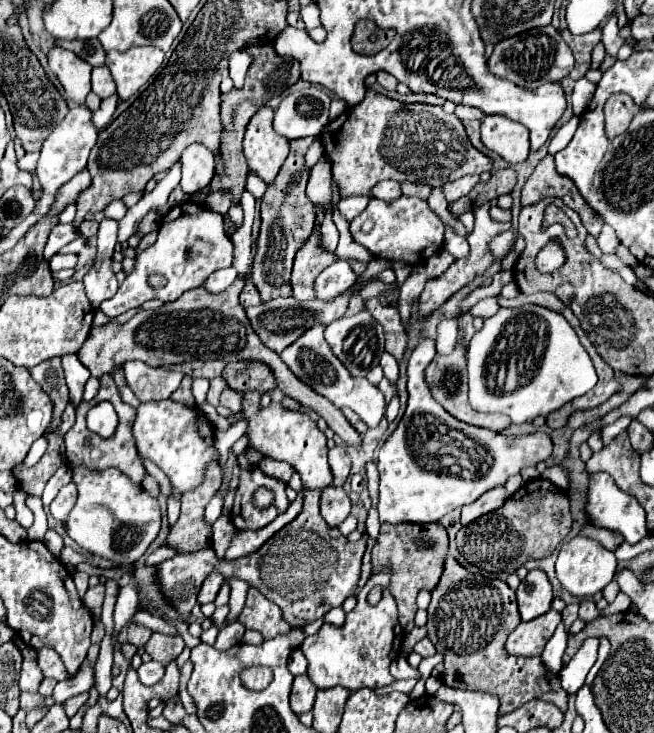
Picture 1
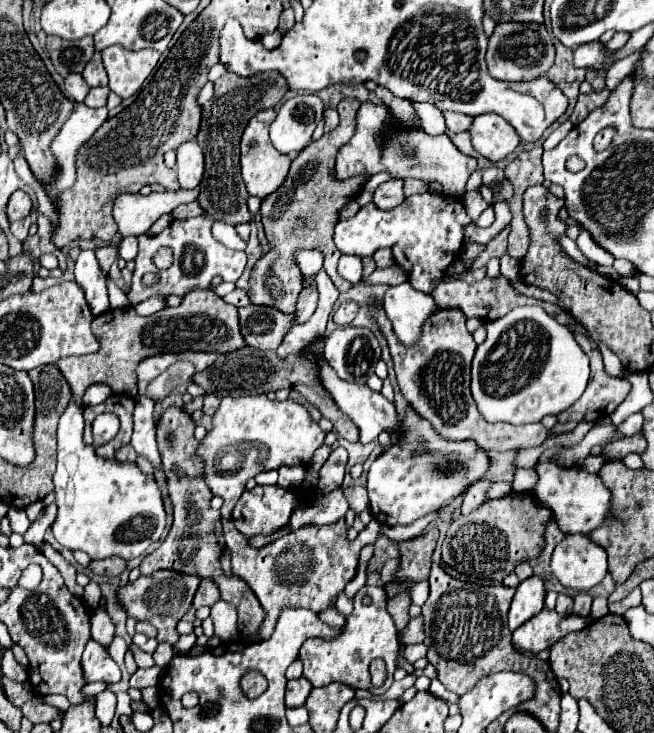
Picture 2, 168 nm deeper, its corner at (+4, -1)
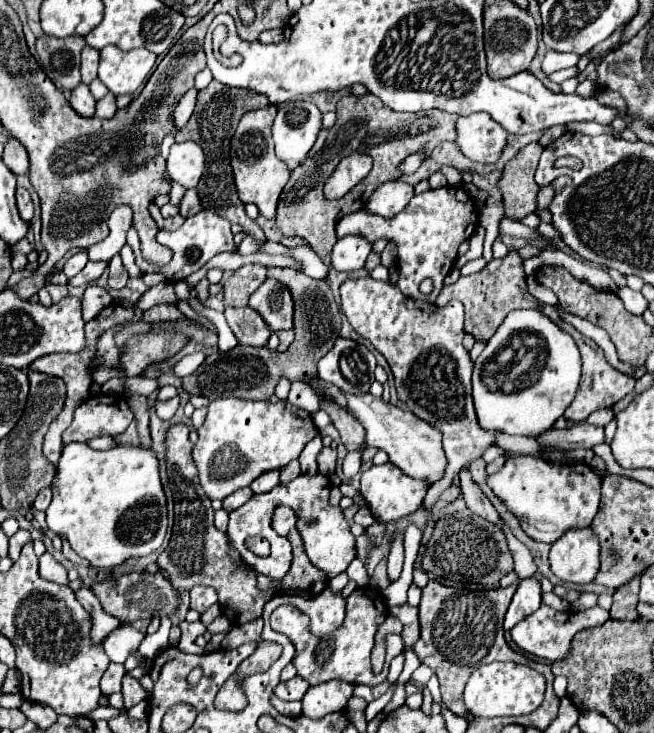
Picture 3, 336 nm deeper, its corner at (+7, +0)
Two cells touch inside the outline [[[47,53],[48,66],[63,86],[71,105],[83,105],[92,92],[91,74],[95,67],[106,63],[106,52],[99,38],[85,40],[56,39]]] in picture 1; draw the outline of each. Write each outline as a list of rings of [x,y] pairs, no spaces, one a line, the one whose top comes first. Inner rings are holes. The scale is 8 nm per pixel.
[[[99,38],[85,40],[62,40],[56,39],[55,44],[69,51],[73,51],[80,59],[95,67],[102,67],[106,63],[106,52],[103,50]]]
[[[59,44],[51,47],[47,59],[50,70],[55,73],[63,86],[67,101],[71,105],[83,105],[89,92],[92,92],[91,74],[94,69],[92,65]]]

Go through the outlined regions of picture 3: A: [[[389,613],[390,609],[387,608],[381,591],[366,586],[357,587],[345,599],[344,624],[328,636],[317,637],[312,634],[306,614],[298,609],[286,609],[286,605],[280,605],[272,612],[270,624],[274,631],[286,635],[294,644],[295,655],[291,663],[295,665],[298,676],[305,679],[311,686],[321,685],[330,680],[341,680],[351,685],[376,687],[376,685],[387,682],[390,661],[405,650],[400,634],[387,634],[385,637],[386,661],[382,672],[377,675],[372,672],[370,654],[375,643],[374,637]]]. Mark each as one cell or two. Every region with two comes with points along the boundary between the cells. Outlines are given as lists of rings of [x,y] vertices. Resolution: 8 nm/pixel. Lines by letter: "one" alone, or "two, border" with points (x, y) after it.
A: one

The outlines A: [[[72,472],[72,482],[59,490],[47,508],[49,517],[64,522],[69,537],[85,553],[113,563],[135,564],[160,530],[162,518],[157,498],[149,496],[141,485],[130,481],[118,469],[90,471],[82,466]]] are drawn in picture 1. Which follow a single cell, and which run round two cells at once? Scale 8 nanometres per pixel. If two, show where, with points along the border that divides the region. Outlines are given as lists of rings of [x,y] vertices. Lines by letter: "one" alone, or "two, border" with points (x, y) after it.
A: two, border (72, 482), (76, 492), (75, 502), (64, 522)

